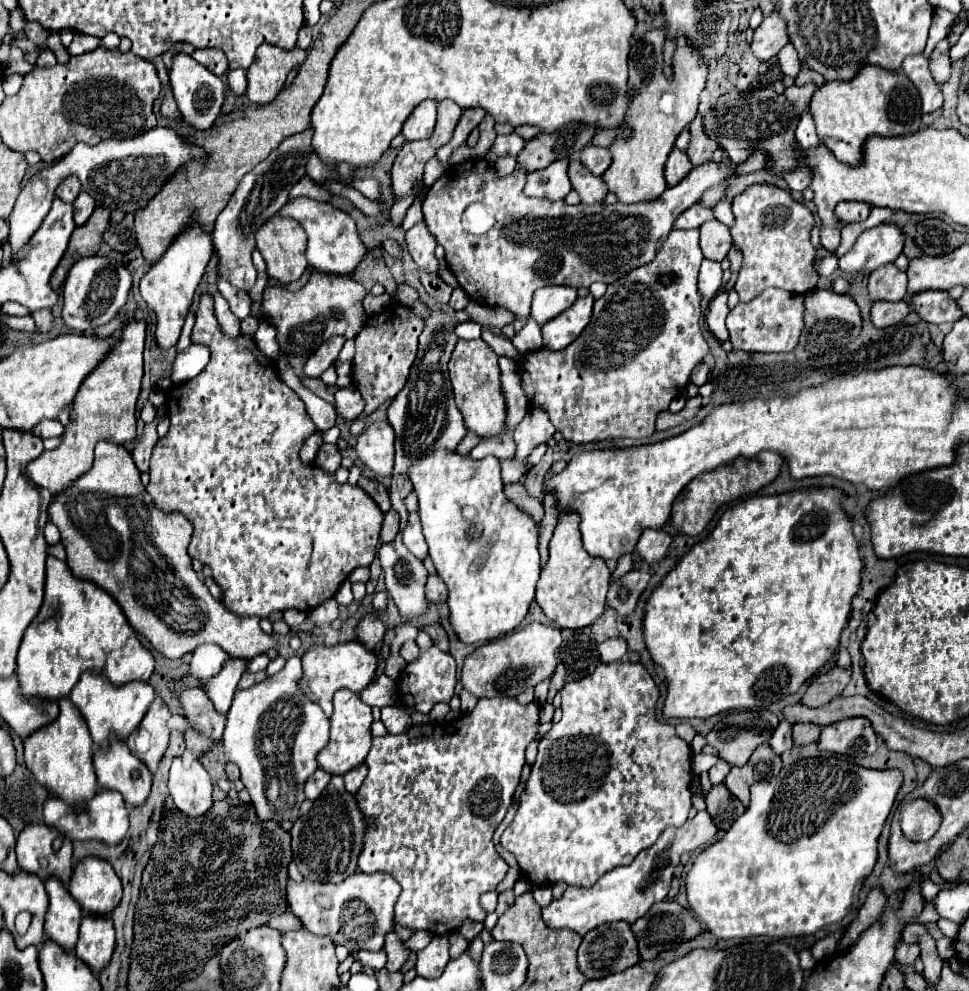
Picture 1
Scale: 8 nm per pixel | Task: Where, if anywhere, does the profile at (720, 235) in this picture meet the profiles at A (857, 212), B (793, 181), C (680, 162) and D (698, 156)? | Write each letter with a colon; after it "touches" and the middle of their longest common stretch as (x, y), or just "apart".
A: apart
B: apart
C: apart
D: apart

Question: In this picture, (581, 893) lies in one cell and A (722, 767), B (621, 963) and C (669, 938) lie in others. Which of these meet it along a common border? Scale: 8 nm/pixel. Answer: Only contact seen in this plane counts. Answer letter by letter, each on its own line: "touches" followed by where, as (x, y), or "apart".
A: apart
B: touches (607, 922)
C: touches (649, 909)

